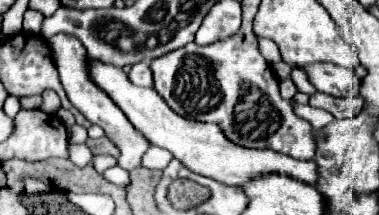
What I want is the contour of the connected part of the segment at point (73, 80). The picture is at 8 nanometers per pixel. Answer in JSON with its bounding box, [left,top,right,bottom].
[50,34,150,170]

